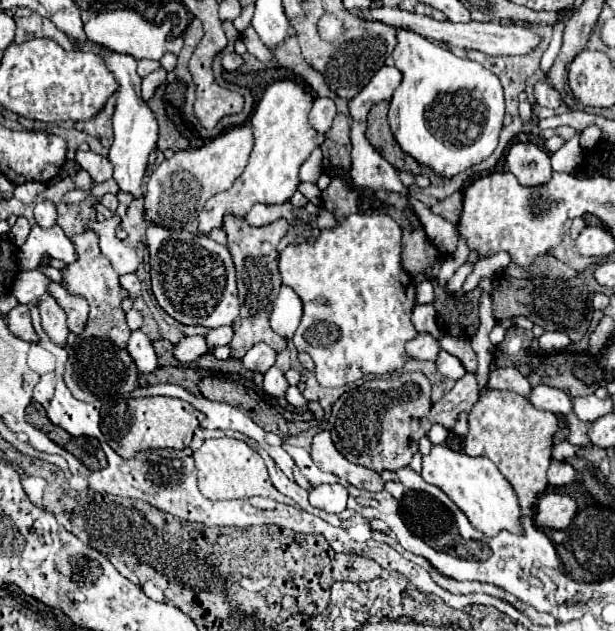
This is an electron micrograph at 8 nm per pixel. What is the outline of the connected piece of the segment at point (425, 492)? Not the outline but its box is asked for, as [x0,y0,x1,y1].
[397,467,491,561]

